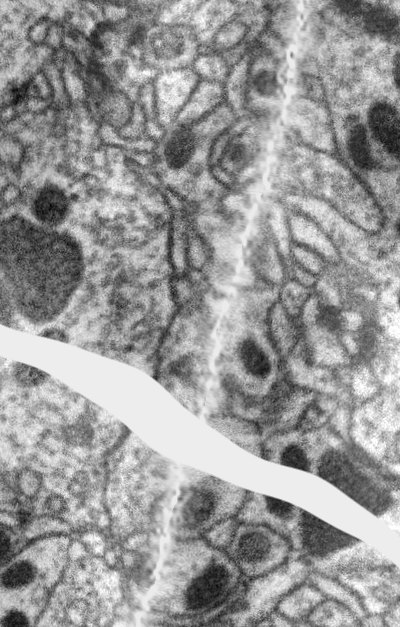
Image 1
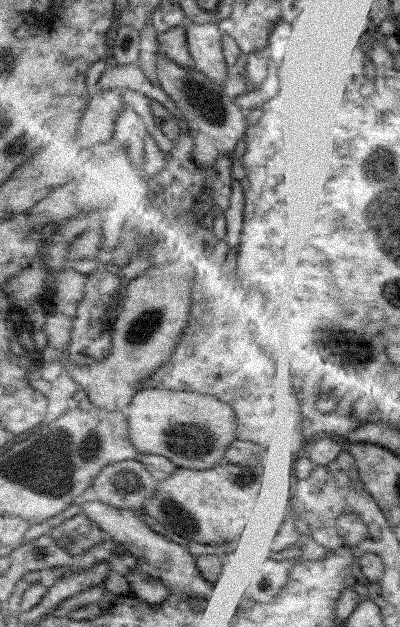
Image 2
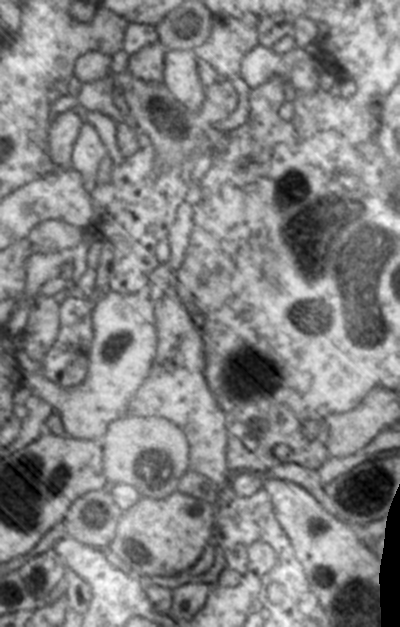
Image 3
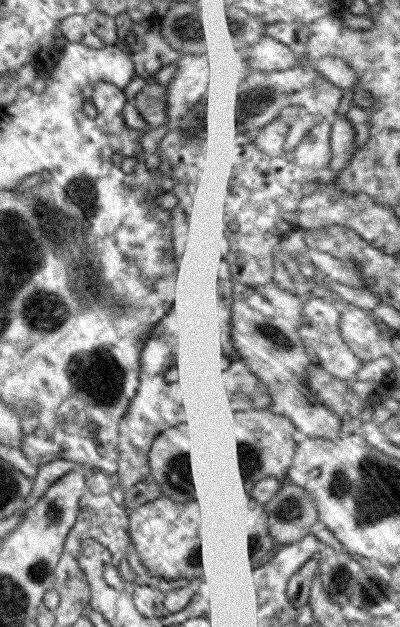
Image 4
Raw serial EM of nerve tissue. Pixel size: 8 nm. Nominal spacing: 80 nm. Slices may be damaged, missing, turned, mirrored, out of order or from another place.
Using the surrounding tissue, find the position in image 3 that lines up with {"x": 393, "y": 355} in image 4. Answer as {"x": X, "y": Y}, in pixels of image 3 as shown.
{"x": 12, "y": 350}

